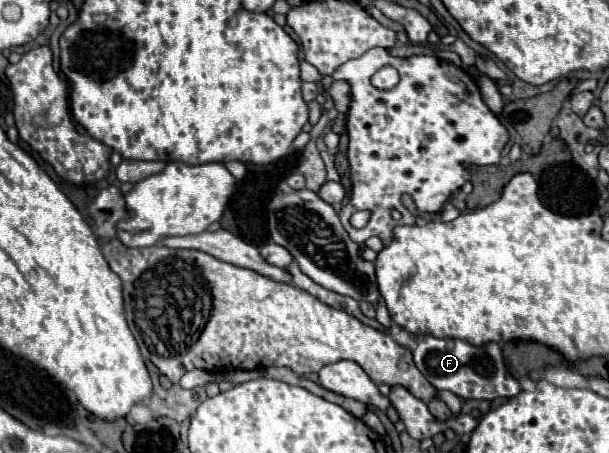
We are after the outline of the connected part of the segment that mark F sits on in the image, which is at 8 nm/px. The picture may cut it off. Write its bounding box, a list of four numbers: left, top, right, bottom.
[414,335,520,401]

